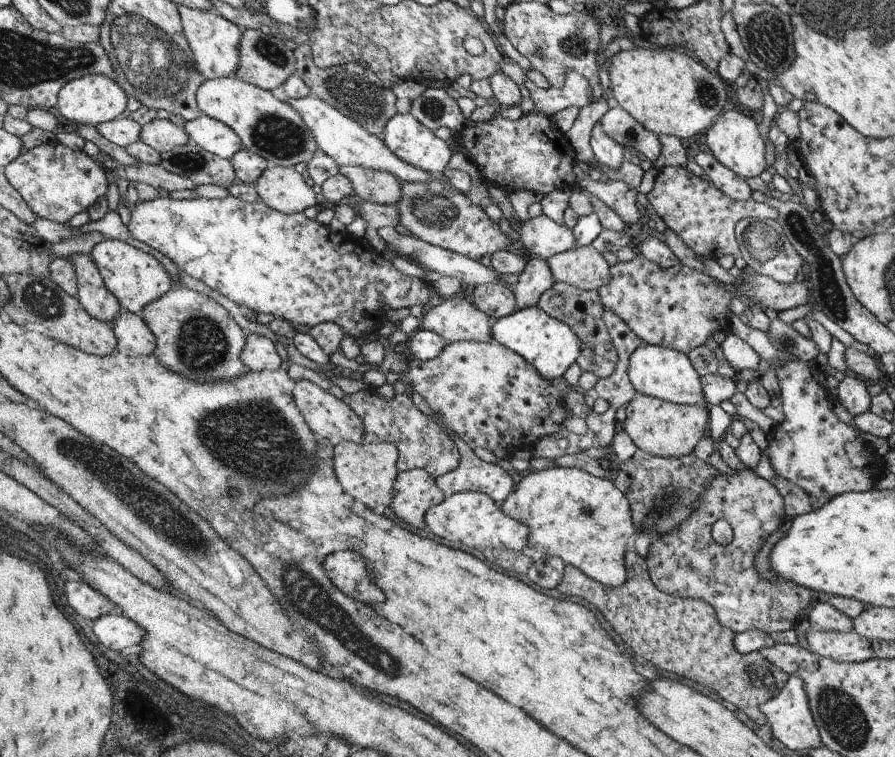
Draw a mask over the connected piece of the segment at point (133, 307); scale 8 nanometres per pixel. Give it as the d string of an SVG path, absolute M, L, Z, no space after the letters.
M106 240L92 250L92 258L101 272L105 286L117 296L121 309L132 313L140 313L147 305L165 297L172 288L172 280L164 266L154 256L126 244L120 240Z

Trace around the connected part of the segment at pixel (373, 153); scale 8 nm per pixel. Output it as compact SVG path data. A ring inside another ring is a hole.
M309 93L304 98L289 98L284 95L282 97L284 102L289 103L301 115L302 122L310 128L314 139L317 140L318 148L336 161L339 166L362 166L374 168L374 170L386 170L401 182L432 182L432 178L447 182L443 174L424 172L394 156L380 137L370 134L364 126L360 126L360 122L351 120L349 115L335 110L334 106L326 104L318 96Z

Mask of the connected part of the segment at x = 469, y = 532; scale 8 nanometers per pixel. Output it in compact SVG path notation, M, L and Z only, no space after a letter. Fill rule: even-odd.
M478 491L457 493L445 498L426 512L425 524L436 536L446 538L448 542L464 544L480 551L485 548L496 548L500 552L523 551L528 547L528 526L509 518L490 496Z

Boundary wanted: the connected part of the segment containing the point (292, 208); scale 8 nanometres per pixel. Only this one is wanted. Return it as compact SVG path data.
M270 166L257 181L254 186L256 192L260 196L266 206L272 207L273 210L282 212L283 214L302 213L308 207L318 207L316 203L316 194L314 190L306 184L304 176L300 176L296 169L298 167L292 166Z

